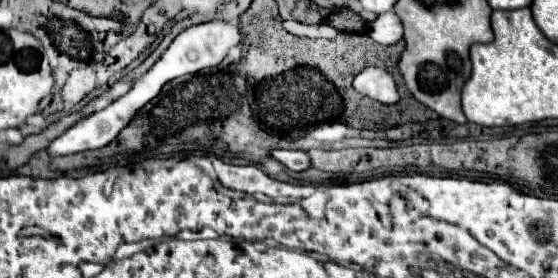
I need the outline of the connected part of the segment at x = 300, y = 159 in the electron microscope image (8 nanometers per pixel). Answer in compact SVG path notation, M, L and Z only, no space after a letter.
M272 150L270 156L294 172L302 172L310 166L310 158L302 150Z

